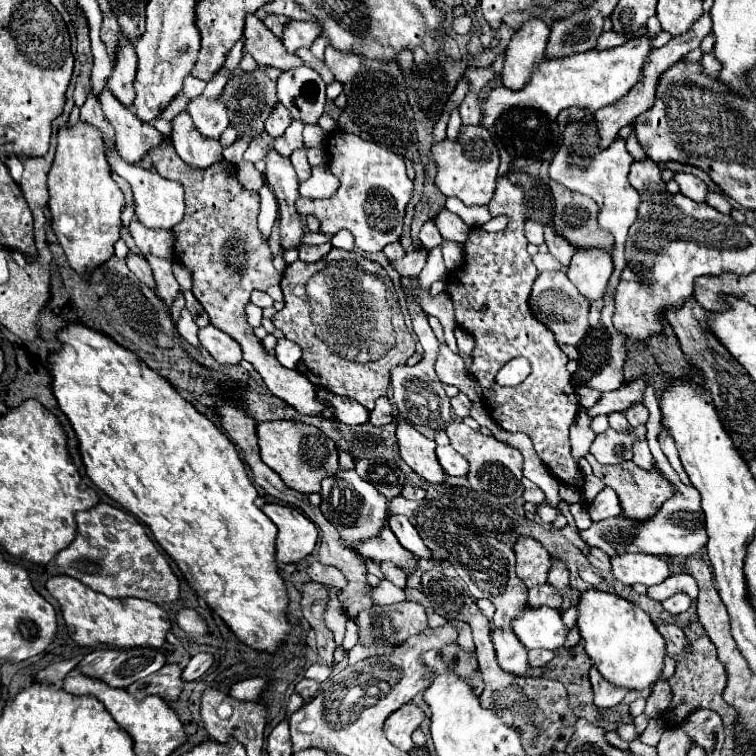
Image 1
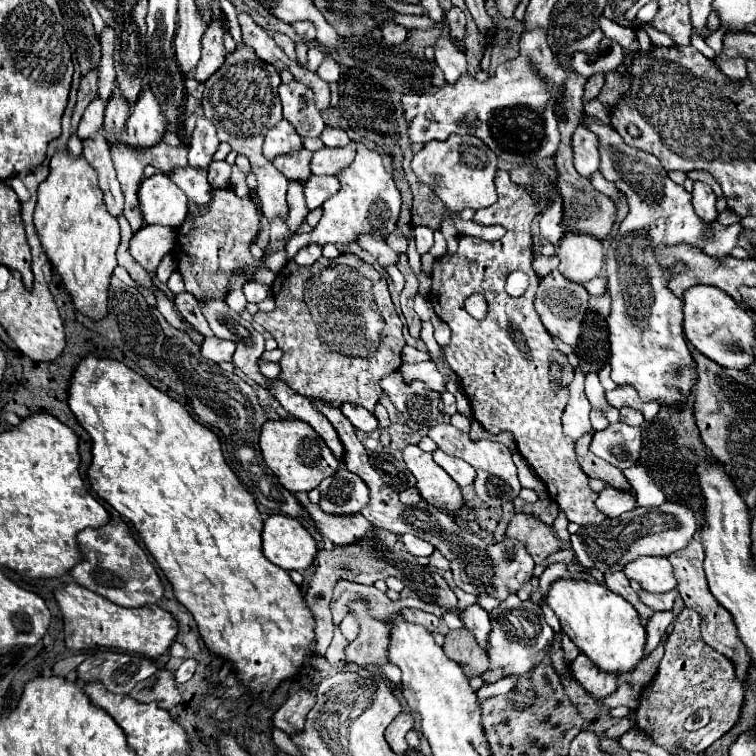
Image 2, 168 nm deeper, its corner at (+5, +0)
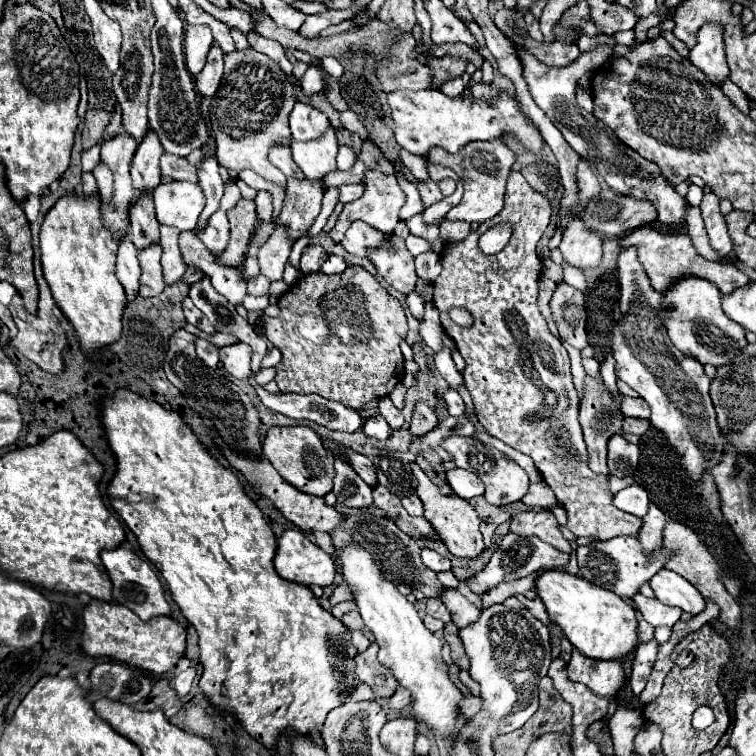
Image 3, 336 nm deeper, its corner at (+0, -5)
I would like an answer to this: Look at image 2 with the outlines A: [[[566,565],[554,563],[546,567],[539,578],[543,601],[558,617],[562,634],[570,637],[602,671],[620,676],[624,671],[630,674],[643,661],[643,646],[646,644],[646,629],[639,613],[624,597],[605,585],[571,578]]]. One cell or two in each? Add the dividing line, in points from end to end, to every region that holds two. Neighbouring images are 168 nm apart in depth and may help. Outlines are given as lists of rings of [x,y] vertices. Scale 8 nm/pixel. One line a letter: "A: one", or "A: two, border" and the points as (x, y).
A: two, border (570, 578), (558, 578), (549, 587), (544, 597)

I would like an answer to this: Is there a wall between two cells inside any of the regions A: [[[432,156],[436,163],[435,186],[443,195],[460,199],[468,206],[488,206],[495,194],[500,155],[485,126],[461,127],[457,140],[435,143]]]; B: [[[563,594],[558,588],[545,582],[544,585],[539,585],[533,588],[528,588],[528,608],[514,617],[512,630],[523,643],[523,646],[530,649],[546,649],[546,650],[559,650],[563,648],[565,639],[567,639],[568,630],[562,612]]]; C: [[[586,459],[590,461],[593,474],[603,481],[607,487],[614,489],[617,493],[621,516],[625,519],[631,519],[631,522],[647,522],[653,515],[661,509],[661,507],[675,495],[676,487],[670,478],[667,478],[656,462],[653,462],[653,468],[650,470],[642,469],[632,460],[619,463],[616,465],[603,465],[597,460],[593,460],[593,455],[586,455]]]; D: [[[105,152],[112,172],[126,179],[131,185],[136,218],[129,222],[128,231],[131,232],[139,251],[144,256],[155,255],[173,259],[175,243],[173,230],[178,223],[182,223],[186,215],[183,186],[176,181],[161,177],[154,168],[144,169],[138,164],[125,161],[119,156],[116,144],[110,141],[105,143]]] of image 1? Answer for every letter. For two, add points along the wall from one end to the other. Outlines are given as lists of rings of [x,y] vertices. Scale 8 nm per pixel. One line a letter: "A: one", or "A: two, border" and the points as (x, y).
A: one
B: two, border (528, 606), (537, 607), (544, 605), (559, 610)
C: one
D: two, border (135, 218), (151, 229), (172, 230)

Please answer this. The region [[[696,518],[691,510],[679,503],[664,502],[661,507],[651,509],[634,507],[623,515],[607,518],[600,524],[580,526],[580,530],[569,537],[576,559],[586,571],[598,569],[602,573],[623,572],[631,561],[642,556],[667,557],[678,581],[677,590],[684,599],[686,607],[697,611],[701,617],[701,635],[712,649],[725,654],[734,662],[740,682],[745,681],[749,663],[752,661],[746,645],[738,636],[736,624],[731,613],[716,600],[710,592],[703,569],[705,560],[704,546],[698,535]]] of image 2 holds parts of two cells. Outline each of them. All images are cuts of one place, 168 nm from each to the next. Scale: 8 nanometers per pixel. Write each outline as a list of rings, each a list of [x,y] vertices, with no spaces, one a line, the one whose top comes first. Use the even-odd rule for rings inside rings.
[[[664,502],[661,507],[651,509],[634,507],[623,515],[607,518],[600,524],[580,526],[580,530],[569,537],[576,559],[586,571],[598,569],[602,573],[623,572],[631,561],[642,556],[668,557],[670,553],[681,551],[692,538],[698,535],[696,518],[691,510],[679,503]]]
[[[696,536],[692,538],[681,551],[670,553],[667,558],[673,567],[674,576],[678,581],[677,590],[679,595],[684,599],[683,601],[686,607],[697,611],[701,617],[700,628],[702,639],[712,649],[719,651],[721,654],[725,654],[728,659],[732,660],[736,667],[738,679],[740,679],[740,682],[745,681],[749,663],[752,661],[751,656],[746,645],[742,644],[738,636],[737,627],[731,613],[710,592],[707,577],[703,569],[705,551],[700,537]]]

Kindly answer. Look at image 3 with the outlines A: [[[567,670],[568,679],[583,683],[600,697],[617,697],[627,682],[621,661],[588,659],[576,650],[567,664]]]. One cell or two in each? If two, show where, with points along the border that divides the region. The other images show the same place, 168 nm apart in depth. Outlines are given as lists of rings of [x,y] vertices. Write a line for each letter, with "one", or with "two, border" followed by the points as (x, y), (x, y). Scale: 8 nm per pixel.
A: one

